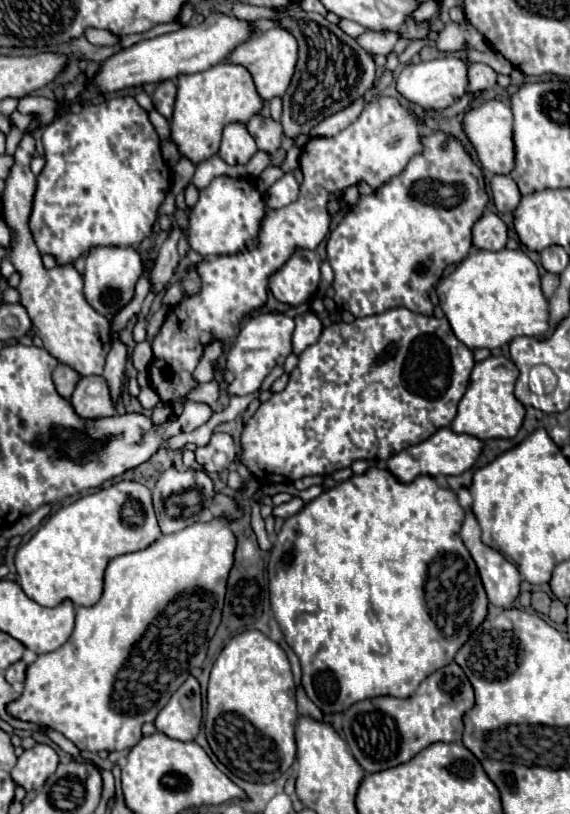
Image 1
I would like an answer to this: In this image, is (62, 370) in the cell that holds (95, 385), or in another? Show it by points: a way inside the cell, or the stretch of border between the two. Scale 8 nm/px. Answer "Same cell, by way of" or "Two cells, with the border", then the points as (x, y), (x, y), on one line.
Two cells, with the border (70, 399), (72, 397), (72, 394), (74, 393), (74, 390), (76, 389), (76, 386), (78, 385), (78, 382), (83, 377)

